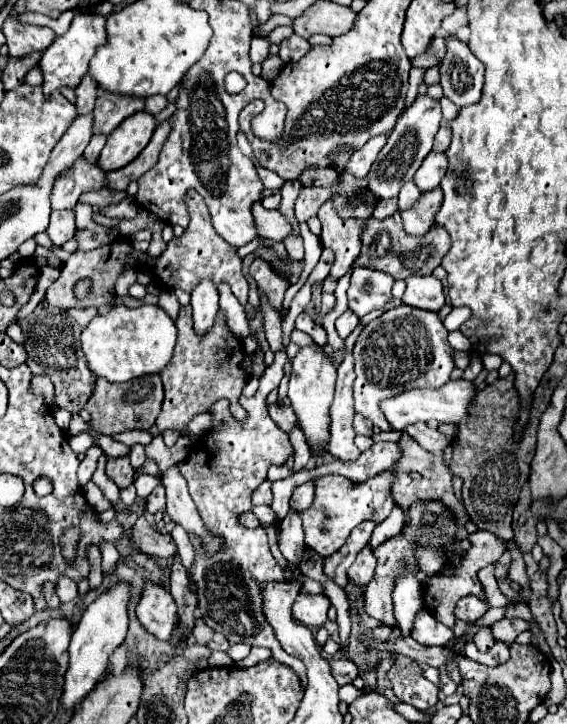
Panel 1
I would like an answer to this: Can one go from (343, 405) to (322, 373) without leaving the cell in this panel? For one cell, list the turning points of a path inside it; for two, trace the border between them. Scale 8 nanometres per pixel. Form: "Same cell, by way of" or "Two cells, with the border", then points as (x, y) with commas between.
Two cells, with the border (327, 452), (330, 436), (330, 407), (334, 402), (335, 384), (337, 381), (337, 369)

